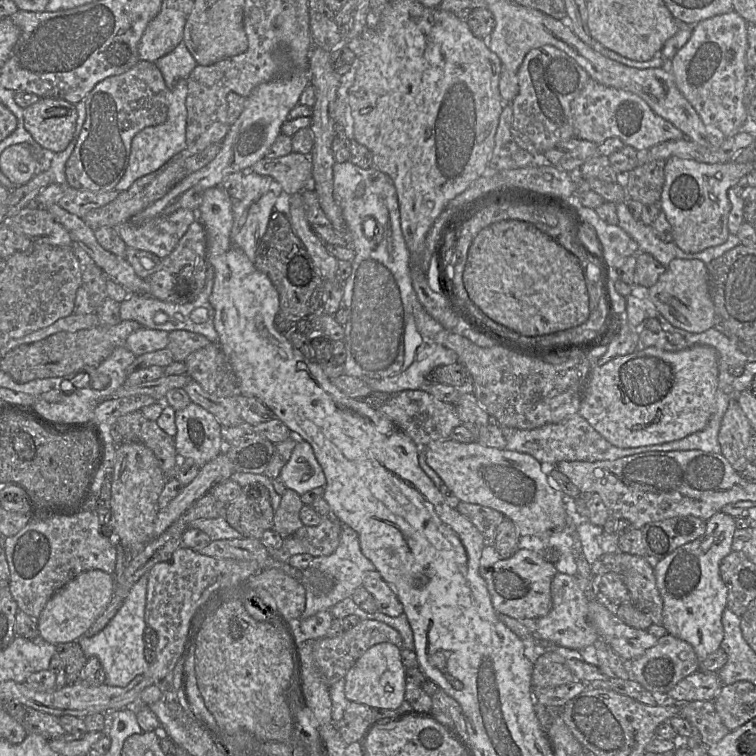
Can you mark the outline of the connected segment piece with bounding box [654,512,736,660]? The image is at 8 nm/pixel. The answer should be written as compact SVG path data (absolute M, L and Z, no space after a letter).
M717 512L706 521L705 533L696 540L680 546L663 559L654 562L656 586L663 601L663 627L668 634L689 643L699 660L720 648L724 630L722 613L727 604L727 588L723 583L719 565L721 560L732 551L732 540L736 530L734 518L723 512Z

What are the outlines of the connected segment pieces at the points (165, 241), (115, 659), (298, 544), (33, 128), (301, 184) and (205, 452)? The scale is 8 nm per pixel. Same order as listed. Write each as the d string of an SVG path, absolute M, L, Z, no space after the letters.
M179 209L170 215L153 218L142 225L124 222L117 230L127 247L147 251L163 259L173 251L195 220L195 211Z
M148 573L133 585L122 606L104 629L94 636L82 636L77 640L87 659L96 657L99 660L108 686L126 687L136 676L149 669L150 665L144 658L143 640L147 583Z
M334 516L323 518L318 526L302 526L294 534L284 538L280 549L270 555L280 562L287 562L293 555L310 554L313 557L328 556L339 545L342 523Z
M40 98L24 109L24 126L34 140L50 153L64 151L73 138L77 120L74 104Z
M296 152L277 158L264 157L251 167L251 171L276 180L286 195L302 192L312 182L310 155Z
M191 402L185 408L175 411L175 423L177 434L174 442L180 460L190 459L202 467L224 452L222 425L213 414L200 405Z

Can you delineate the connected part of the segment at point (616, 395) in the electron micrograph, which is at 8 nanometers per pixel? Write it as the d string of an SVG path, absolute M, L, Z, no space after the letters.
M695 345L678 352L649 347L619 356L591 369L581 398L580 414L602 437L618 448L637 448L680 440L703 430L715 411L718 354L711 346Z

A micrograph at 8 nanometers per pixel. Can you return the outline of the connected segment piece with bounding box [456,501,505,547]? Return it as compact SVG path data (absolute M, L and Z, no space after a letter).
M461 501L456 510L475 525L483 536L485 546L493 547L496 528L505 516L493 508Z

